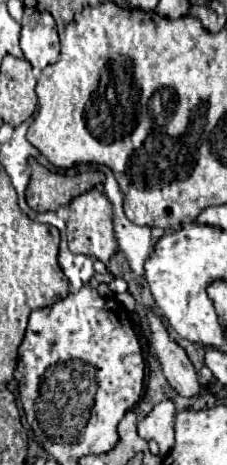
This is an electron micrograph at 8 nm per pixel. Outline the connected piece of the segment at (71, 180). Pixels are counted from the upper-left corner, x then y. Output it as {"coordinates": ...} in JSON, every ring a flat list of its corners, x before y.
{"coordinates":[[33,157,29,159,29,165,33,173,31,173,25,197,27,197,27,205,35,211,55,211,67,205,77,195,105,181,105,175,101,171,91,171,85,175,69,177,69,175,53,173,45,169]]}

